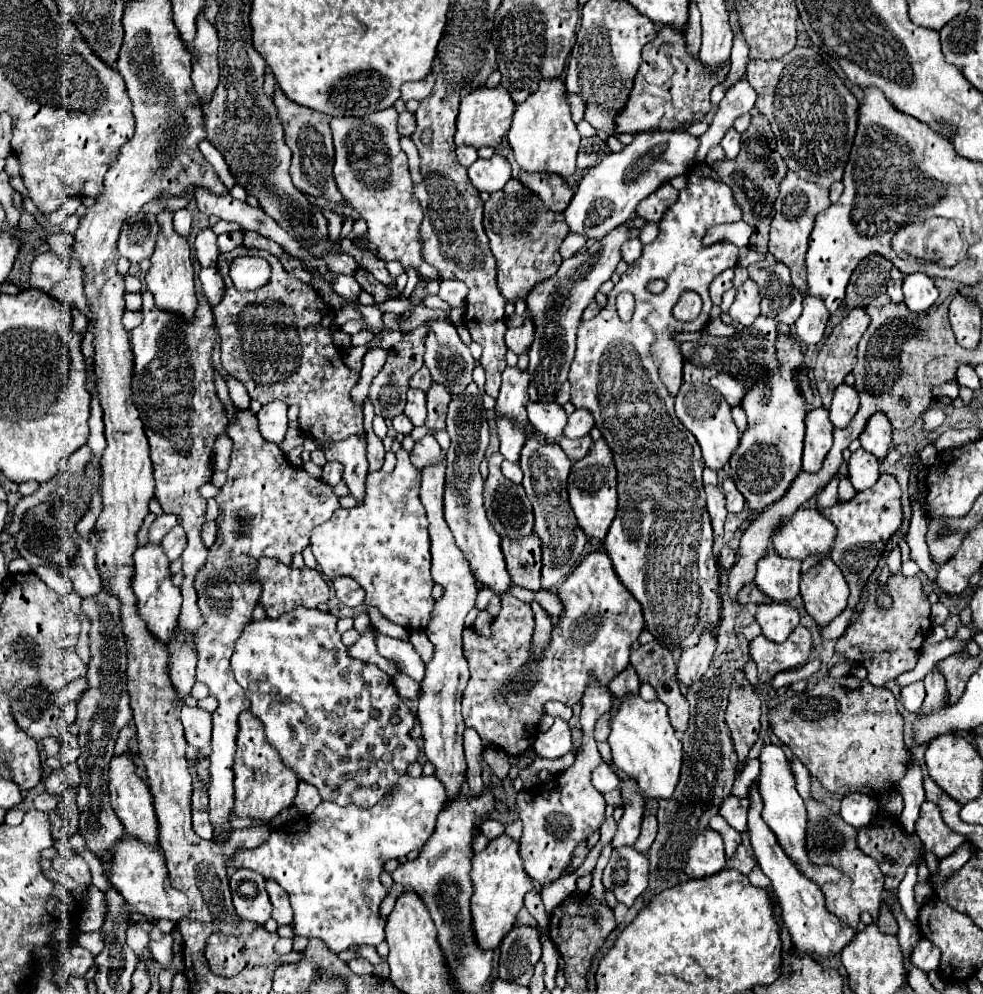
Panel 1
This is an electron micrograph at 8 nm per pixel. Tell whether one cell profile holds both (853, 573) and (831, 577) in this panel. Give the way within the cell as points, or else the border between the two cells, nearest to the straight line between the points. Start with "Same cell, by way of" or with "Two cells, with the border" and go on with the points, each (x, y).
Two cells, with the border (819, 626), (828, 625), (832, 619), (835, 619), (846, 609), (848, 604), (848, 583), (846, 583), (842, 572), (829, 556)

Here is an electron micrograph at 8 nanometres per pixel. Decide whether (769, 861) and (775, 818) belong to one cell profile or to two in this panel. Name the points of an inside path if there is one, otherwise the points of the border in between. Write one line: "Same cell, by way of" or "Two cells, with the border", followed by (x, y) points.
Two cells, with the border (757, 784), (763, 803), (762, 819), (764, 819), (766, 825), (776, 835), (776, 839), (784, 853), (795, 862), (799, 870), (806, 877)

